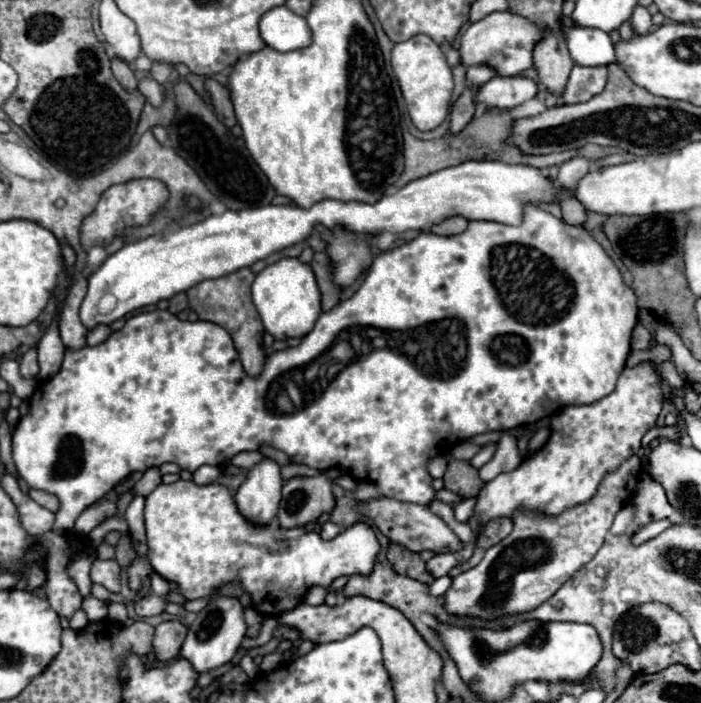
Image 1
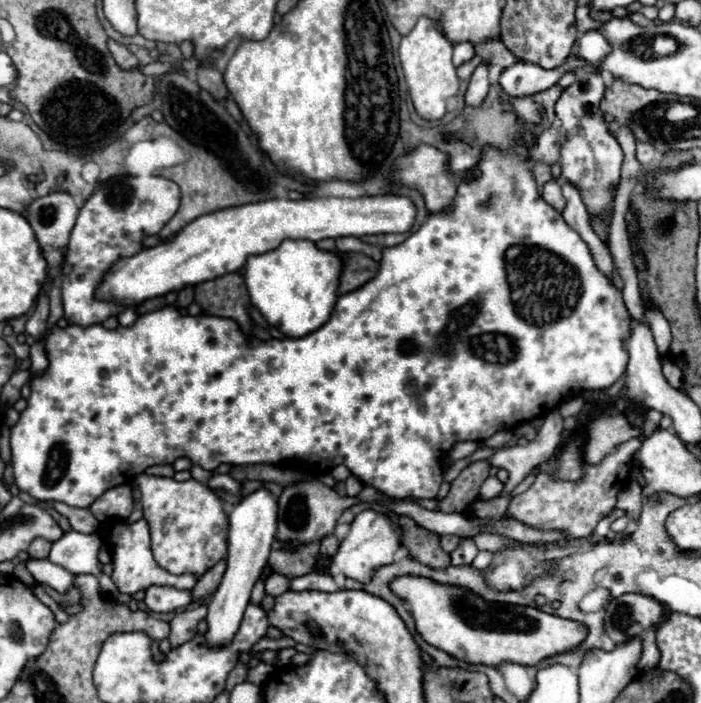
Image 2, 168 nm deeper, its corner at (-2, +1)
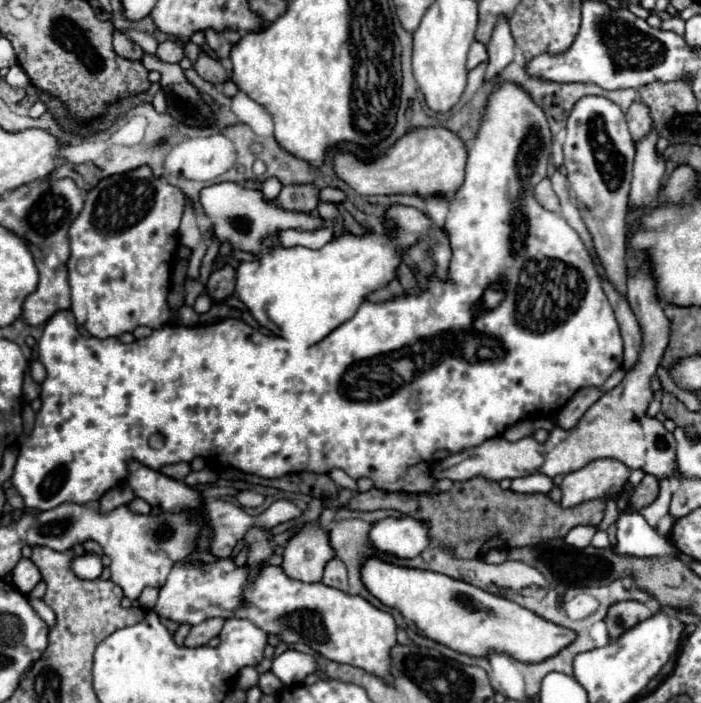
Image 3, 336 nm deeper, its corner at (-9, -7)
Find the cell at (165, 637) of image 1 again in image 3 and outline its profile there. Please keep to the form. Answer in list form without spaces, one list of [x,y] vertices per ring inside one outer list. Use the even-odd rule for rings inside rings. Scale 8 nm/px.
[[[210,618],[210,620],[204,620],[204,622],[196,624],[196,626],[192,626],[192,628],[190,628],[190,634],[188,634],[186,640],[184,640],[184,646],[196,648],[196,646],[208,644],[210,638],[214,638],[214,636],[220,634],[222,624],[224,624],[222,618]]]

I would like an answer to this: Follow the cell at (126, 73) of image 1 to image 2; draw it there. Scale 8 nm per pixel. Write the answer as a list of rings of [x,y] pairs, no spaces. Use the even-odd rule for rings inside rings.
[[[107,40],[107,46],[109,46],[109,52],[113,54],[115,62],[117,62],[123,70],[131,70],[131,68],[137,68],[137,66],[139,66],[137,58],[131,54],[131,50],[129,50],[127,46],[123,46],[123,44],[115,42],[115,40]]]

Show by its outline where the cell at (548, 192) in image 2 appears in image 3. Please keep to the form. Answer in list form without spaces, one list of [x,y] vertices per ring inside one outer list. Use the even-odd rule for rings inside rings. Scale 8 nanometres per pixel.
[[[544,178],[538,186],[536,186],[536,190],[534,190],[534,194],[536,194],[536,200],[546,208],[546,210],[552,210],[552,212],[556,212],[558,208],[560,208],[560,202],[558,202],[558,196],[556,196],[556,192],[552,190],[552,186],[550,186],[550,180],[548,178]]]

